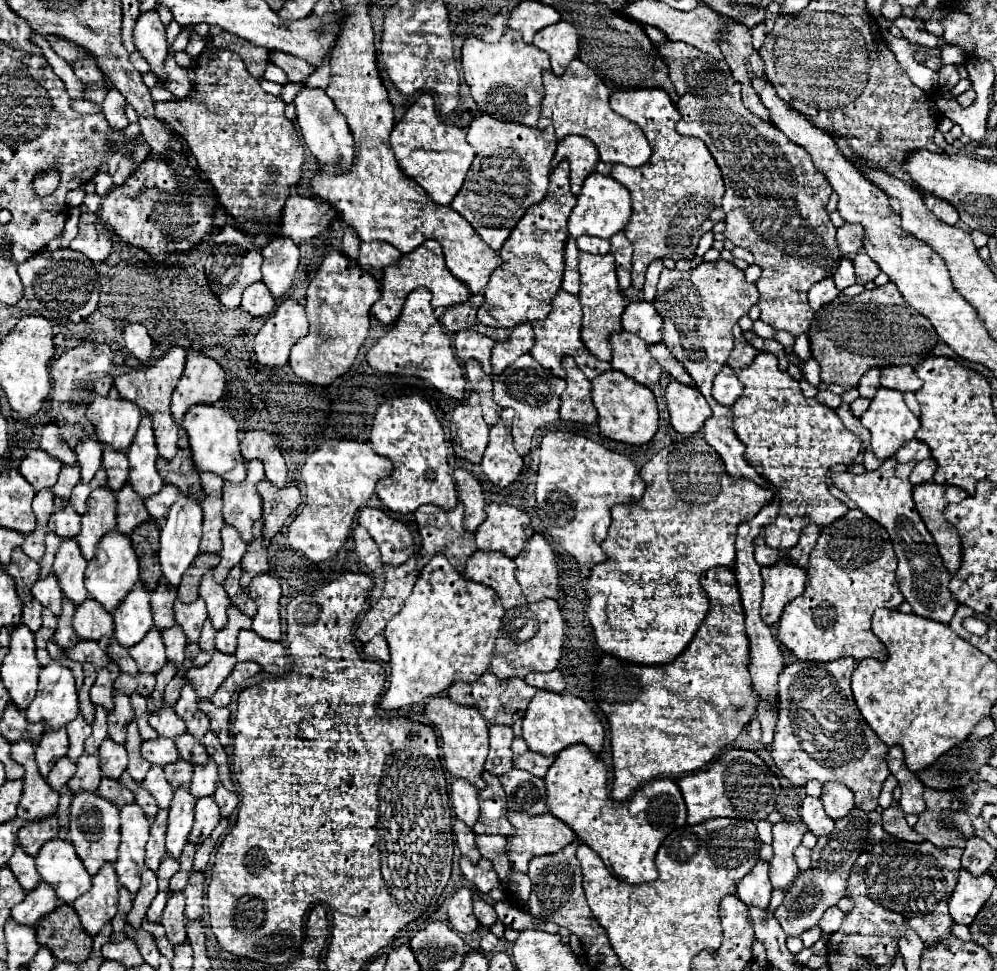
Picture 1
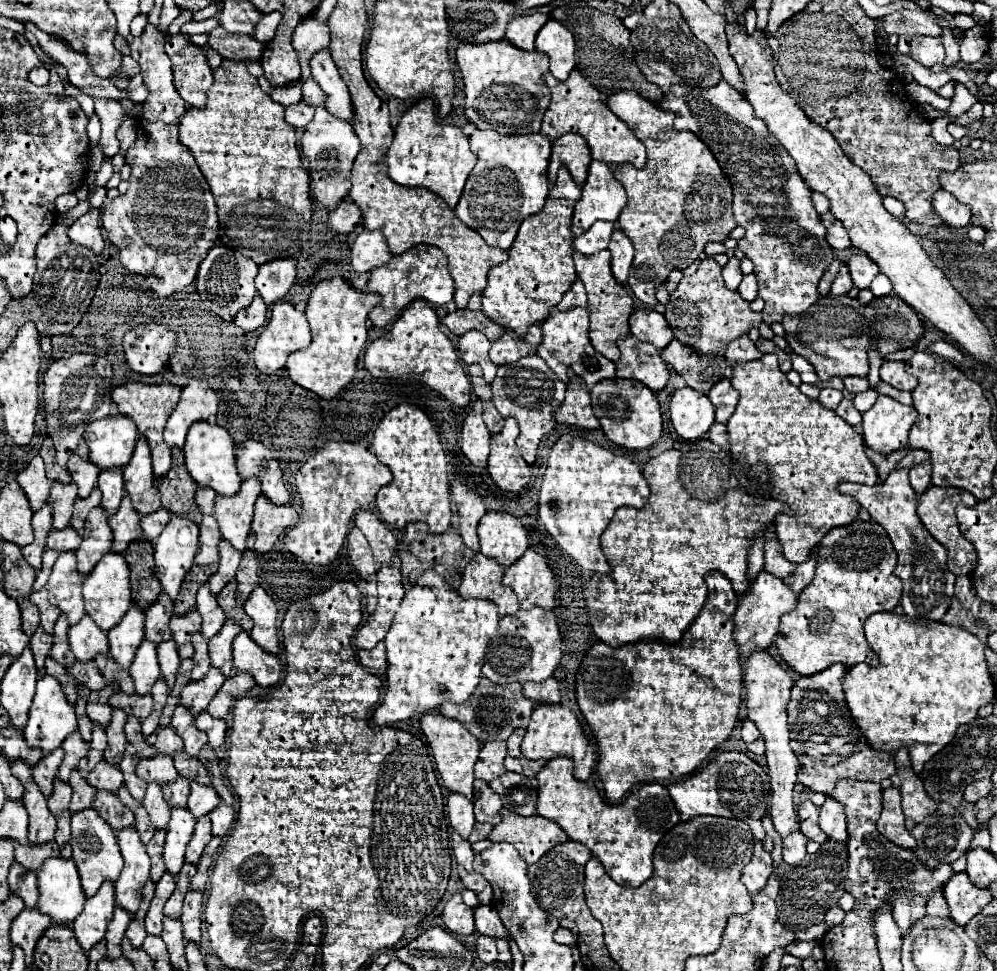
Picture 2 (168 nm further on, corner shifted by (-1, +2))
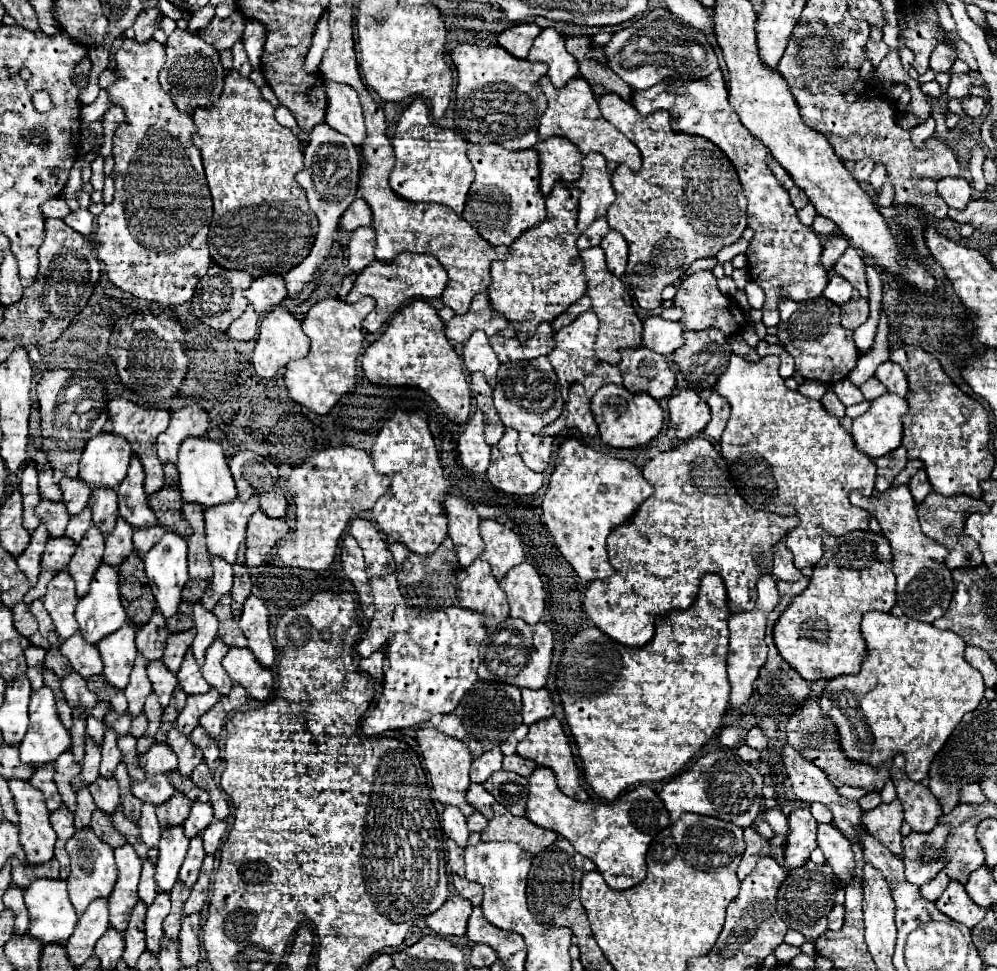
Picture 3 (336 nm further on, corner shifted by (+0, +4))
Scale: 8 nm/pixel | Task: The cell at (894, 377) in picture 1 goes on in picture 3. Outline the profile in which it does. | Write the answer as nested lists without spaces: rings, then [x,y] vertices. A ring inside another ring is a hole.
[[[887,360],[877,368],[875,376],[889,392],[893,392],[897,396],[905,396],[907,394],[907,376],[905,376],[905,372],[901,370],[899,364]]]

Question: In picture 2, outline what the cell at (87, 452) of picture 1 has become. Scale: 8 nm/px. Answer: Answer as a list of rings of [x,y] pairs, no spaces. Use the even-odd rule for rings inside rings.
[[[70,458],[68,460],[68,470],[72,474],[72,482],[76,482],[78,486],[78,496],[86,498],[90,494],[90,490],[96,486],[96,478],[98,478],[98,468],[94,468],[94,464],[90,464],[88,458]]]

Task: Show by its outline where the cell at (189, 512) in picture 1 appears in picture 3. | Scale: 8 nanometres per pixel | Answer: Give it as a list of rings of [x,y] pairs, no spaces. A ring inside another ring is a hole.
[[[165,532],[161,542],[155,544],[145,554],[143,562],[145,562],[145,574],[149,578],[151,592],[153,592],[155,602],[157,602],[157,610],[165,618],[175,616],[177,608],[179,608],[179,602],[181,602],[181,590],[189,580],[189,574],[187,574],[187,542],[185,542],[185,538],[179,536],[179,534],[173,534],[173,532]]]

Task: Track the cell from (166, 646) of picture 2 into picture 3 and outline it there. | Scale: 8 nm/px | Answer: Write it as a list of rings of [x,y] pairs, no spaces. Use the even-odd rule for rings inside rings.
[[[155,660],[147,666],[147,676],[153,684],[153,692],[159,696],[159,704],[167,708],[171,704],[171,696],[177,690],[177,678],[171,674],[161,660]]]

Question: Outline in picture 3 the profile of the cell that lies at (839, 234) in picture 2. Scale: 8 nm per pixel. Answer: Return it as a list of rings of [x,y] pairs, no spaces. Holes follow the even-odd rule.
[[[815,216],[815,220],[813,220],[813,232],[817,232],[817,234],[821,234],[821,236],[831,236],[831,234],[835,234],[837,232],[837,226],[829,220],[829,218],[825,218],[825,216]]]

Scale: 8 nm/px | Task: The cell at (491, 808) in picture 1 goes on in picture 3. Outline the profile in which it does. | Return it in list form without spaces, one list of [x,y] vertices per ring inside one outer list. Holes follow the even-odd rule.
[[[471,784],[469,790],[467,790],[467,802],[471,806],[475,806],[477,812],[481,812],[487,820],[493,818],[493,810],[491,810],[491,804],[495,802],[495,798],[483,788],[483,784]]]

